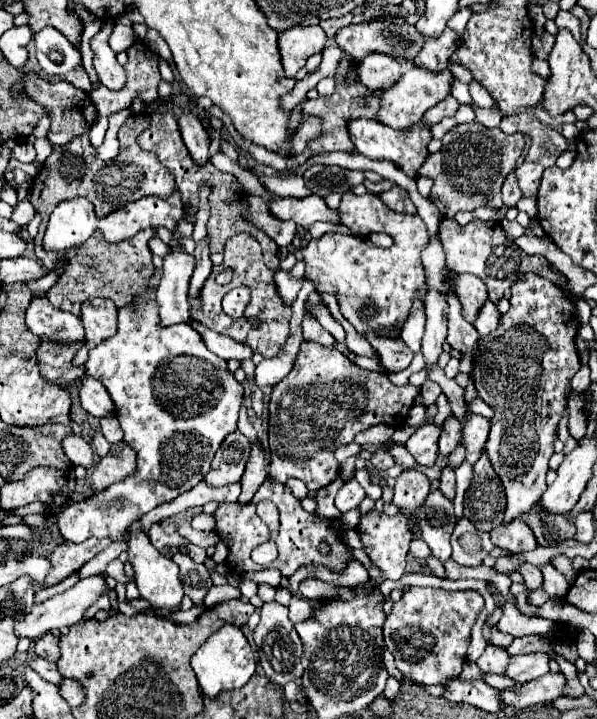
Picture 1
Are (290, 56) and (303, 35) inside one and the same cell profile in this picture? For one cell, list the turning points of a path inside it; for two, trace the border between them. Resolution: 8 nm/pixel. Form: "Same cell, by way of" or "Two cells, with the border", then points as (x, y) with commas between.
Same cell, by way of (299, 46)

